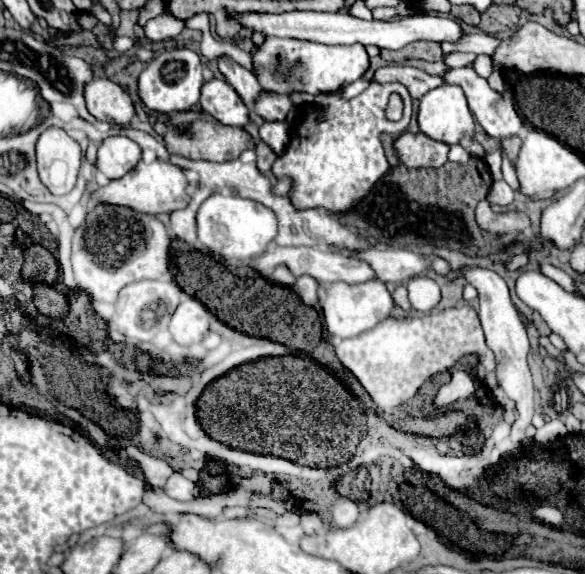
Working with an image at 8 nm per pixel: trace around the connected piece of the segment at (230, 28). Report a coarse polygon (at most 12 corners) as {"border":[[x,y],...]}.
{"border":[[216,21],[220,37],[232,39],[240,33],[236,21]]}

